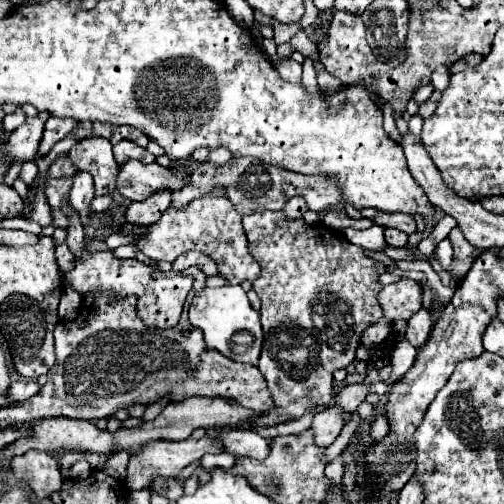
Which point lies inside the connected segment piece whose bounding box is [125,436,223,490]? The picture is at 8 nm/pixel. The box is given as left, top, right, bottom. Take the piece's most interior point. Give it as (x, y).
(167, 458)

